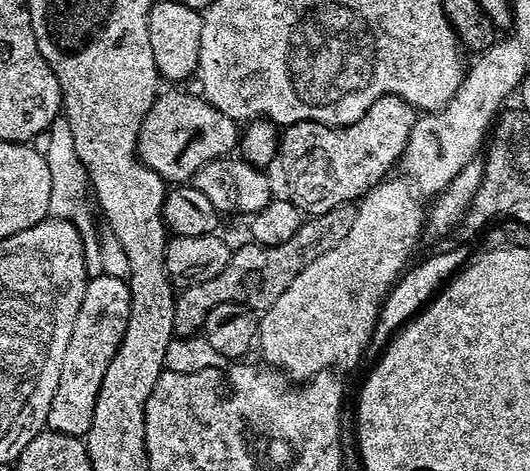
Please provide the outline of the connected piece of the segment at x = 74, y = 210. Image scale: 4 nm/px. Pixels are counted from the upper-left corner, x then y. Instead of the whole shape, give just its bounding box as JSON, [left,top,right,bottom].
[44,117,102,271]

